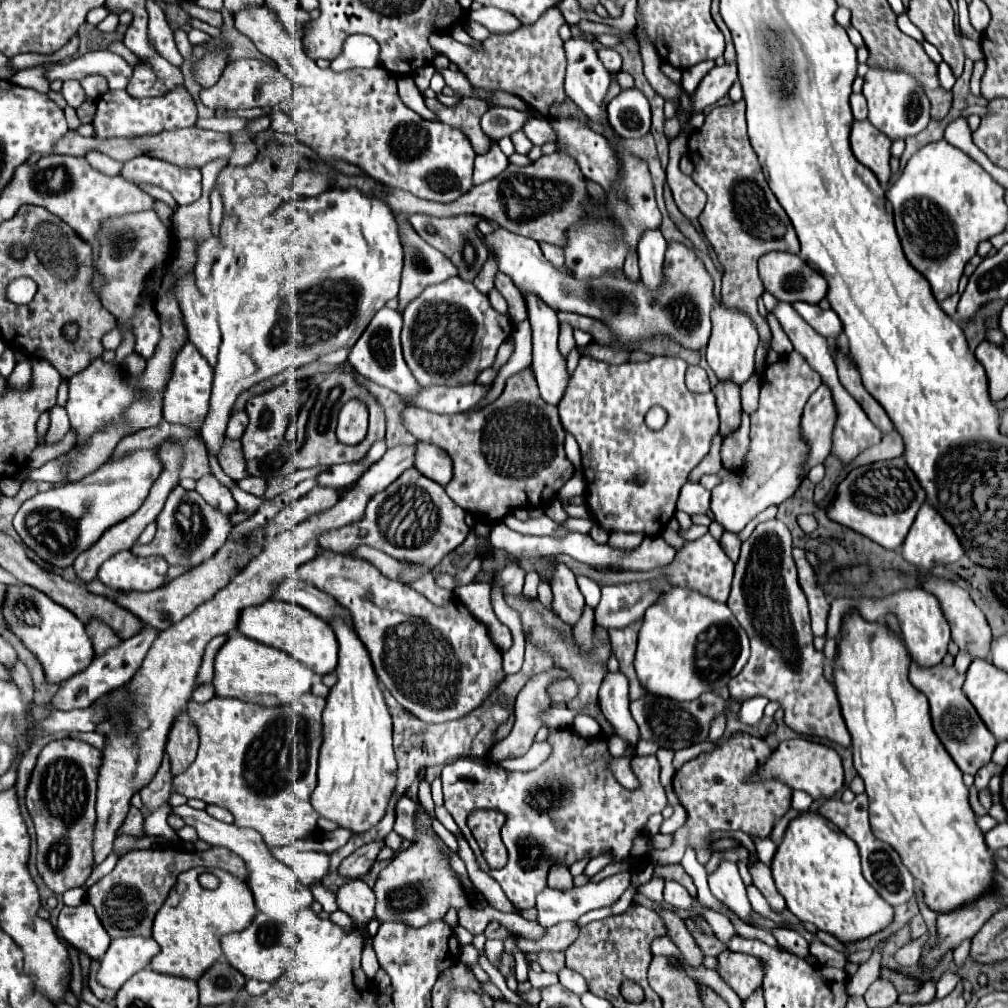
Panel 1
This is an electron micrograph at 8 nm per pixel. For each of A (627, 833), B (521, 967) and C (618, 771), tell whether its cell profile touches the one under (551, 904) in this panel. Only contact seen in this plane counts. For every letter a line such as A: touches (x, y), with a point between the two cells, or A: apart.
A: touches (537, 895)
B: apart
C: apart

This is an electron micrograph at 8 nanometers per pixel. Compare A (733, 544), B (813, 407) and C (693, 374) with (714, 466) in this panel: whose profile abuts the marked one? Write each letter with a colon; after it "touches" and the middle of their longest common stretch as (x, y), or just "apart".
A: apart
B: apart
C: apart

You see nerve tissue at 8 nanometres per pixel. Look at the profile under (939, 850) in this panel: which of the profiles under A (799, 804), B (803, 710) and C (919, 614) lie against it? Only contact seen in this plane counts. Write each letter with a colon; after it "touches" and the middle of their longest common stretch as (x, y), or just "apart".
A: apart
B: touches (841, 713)
C: touches (861, 616)

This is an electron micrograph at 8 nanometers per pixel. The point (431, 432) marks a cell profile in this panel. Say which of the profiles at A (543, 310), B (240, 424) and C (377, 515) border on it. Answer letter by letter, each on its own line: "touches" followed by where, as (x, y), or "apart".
A: touches (539, 389)
B: apart
C: touches (454, 500)

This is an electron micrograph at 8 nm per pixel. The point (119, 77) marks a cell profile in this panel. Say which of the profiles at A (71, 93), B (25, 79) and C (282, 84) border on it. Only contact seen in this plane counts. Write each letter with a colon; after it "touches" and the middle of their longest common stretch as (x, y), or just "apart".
A: touches (72, 78)
B: touches (46, 71)
C: apart

